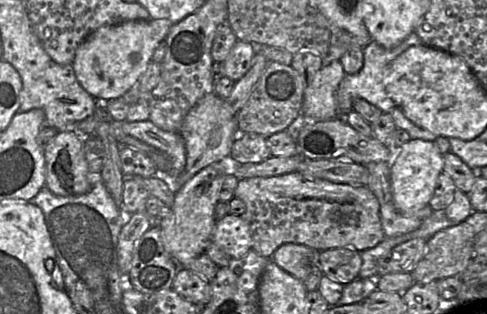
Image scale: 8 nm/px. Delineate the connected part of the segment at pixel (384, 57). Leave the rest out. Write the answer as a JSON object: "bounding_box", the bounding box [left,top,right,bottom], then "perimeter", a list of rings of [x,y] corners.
{"bounding_box":[337,31,437,142],"perimeter":[[[415,31],[410,33],[402,42],[392,48],[385,48],[375,41],[370,41],[366,44],[363,47],[364,63],[362,69],[355,74],[346,74],[338,87],[337,103],[339,113],[337,118],[345,119],[346,121],[348,113],[352,110],[352,103],[354,99],[362,98],[377,106],[383,113],[390,114],[394,119],[396,127],[406,130],[411,139],[422,139],[425,141],[435,142],[437,136],[409,120],[396,103],[389,97],[384,85],[387,68],[391,62],[409,47],[421,44],[423,43]]]}

